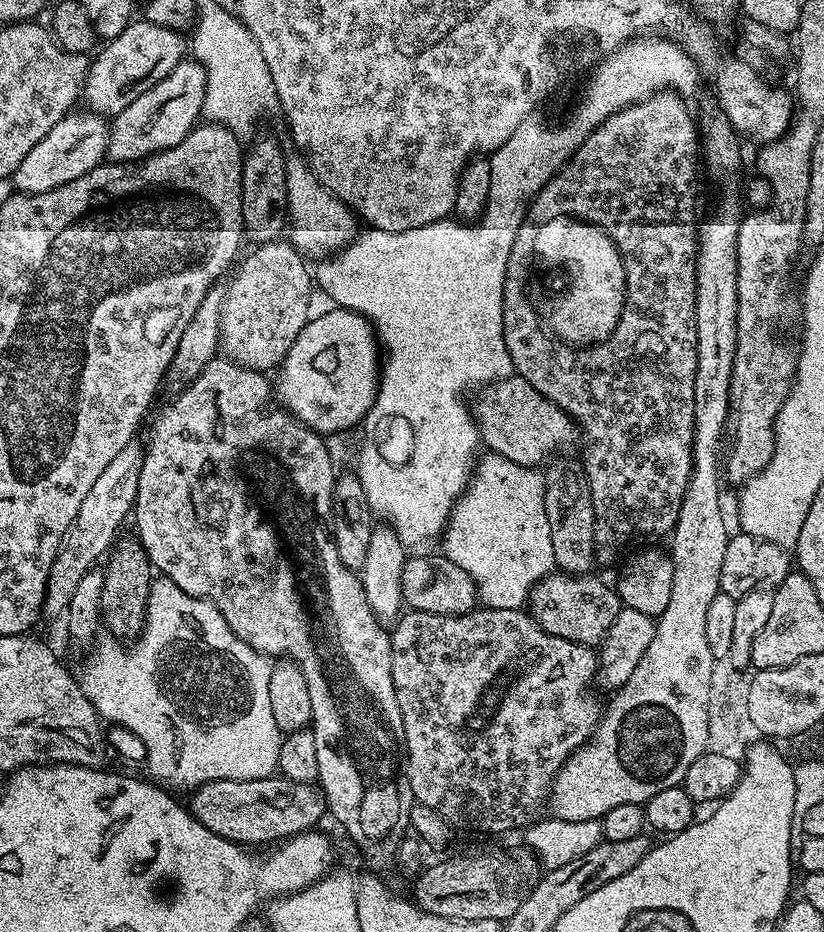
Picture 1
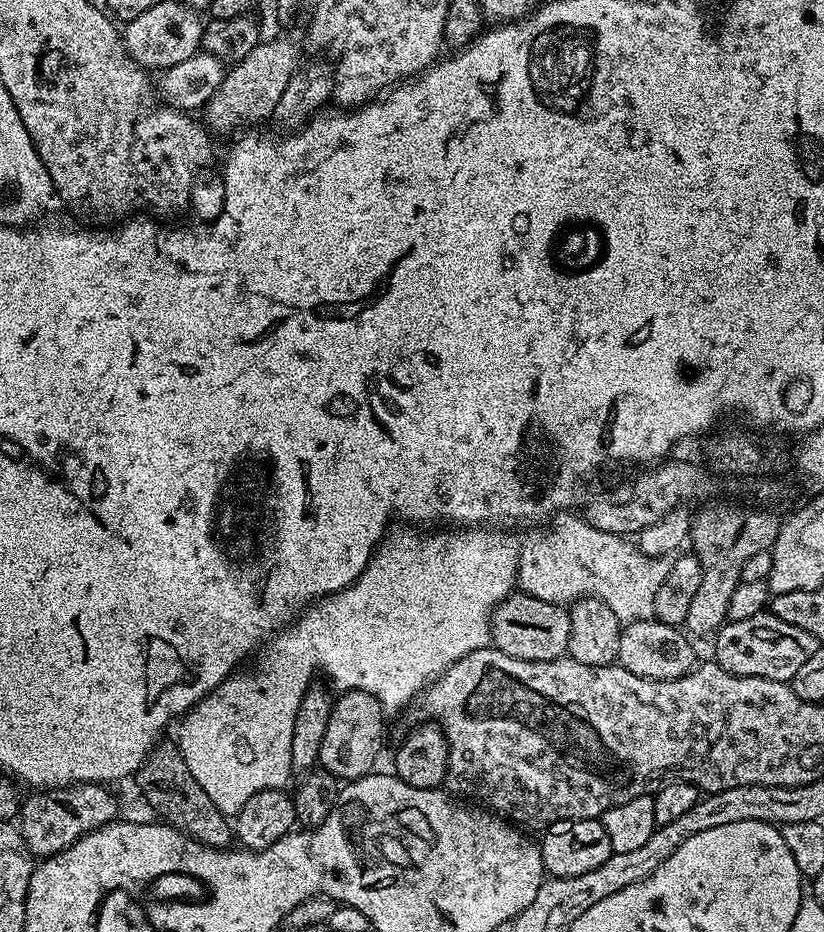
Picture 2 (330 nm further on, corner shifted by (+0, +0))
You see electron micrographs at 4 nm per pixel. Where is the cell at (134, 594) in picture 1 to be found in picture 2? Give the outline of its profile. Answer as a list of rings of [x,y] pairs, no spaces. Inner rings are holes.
[[[157,743],[144,760],[144,765],[139,768],[134,777],[134,783],[140,787],[144,800],[157,812],[159,819],[165,824],[171,824],[173,828],[186,833],[199,844],[205,844],[211,848],[229,847],[233,843],[234,828],[229,817],[223,816],[210,802],[206,790],[194,782],[194,774],[190,774],[190,766],[186,766],[186,758],[182,758],[179,747],[175,743]]]

